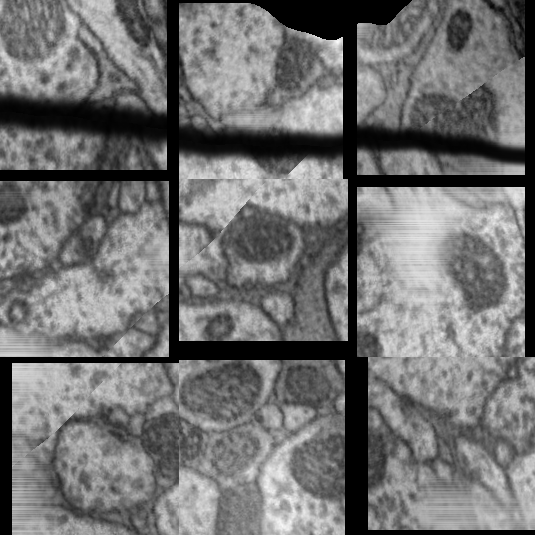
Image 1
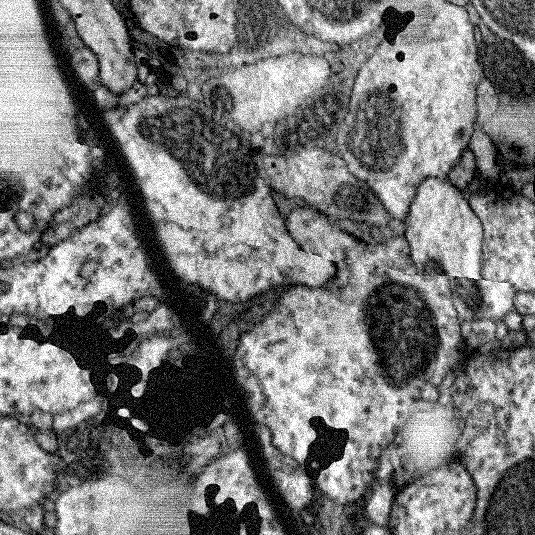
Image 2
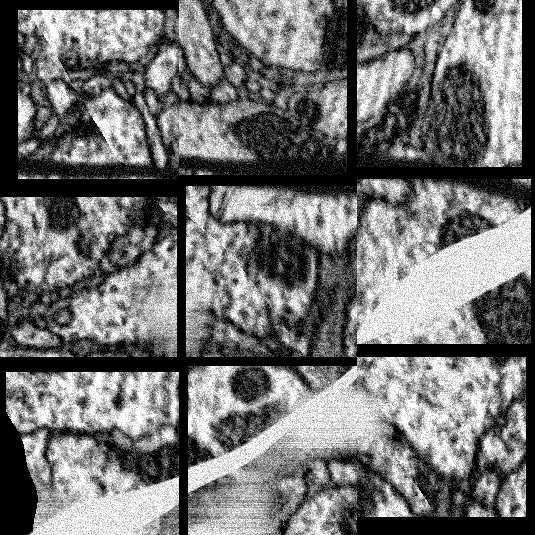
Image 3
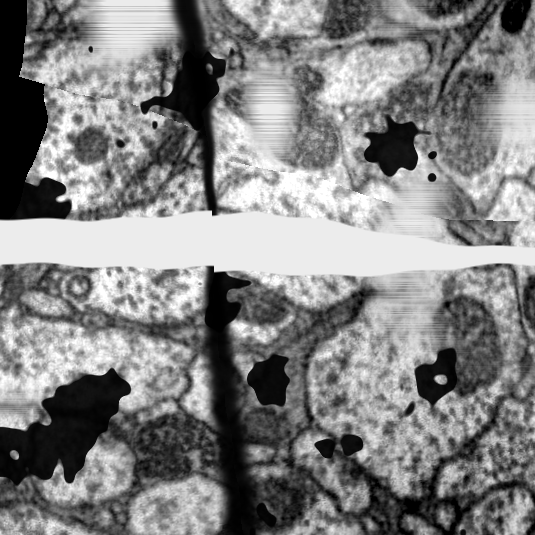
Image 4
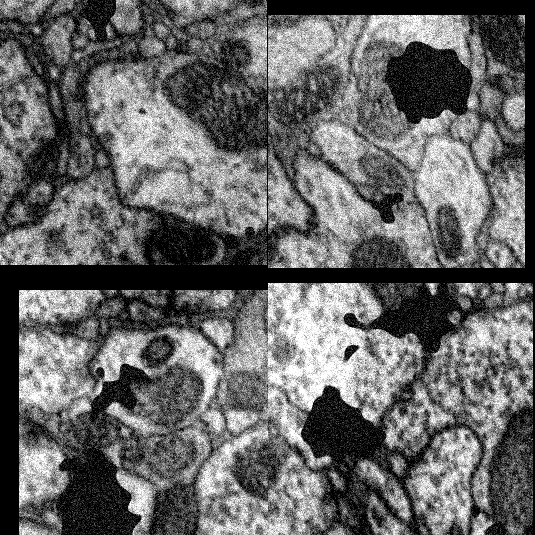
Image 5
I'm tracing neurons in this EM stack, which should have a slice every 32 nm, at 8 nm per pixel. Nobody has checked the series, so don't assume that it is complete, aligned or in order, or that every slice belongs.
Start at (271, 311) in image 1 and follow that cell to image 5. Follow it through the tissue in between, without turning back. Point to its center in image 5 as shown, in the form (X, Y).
(220, 331)

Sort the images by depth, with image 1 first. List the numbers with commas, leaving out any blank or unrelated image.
1, 5, 4, 3, 2

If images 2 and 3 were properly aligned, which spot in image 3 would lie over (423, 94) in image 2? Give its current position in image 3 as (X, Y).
(495, 71)

